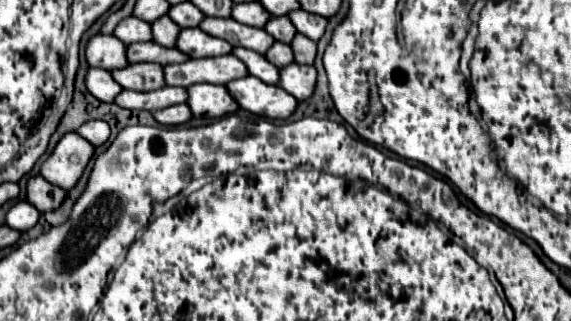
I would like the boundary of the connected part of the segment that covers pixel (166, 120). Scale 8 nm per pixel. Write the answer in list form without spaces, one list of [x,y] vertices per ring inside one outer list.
[[[176,104],[176,106],[168,106],[164,110],[154,112],[154,118],[164,126],[180,126],[192,118],[192,112],[186,104]]]

